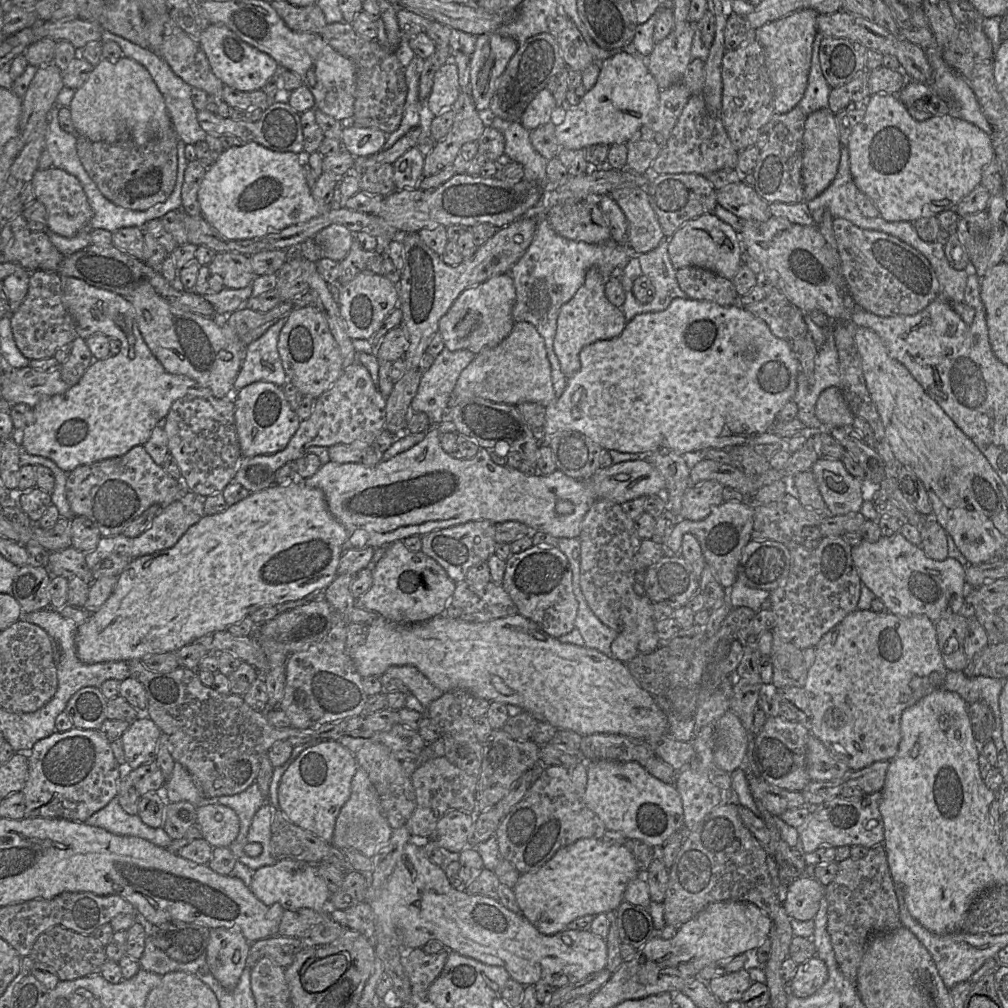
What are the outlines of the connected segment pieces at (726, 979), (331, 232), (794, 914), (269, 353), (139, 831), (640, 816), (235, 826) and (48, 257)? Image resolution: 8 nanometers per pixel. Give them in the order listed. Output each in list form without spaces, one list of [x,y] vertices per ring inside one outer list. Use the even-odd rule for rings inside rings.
[[[742,968],[736,972],[715,977],[707,982],[710,991],[723,1004],[740,1001],[744,992],[751,986],[748,970]]]
[[[331,224],[314,236],[315,243],[322,251],[322,258],[342,261],[349,253],[354,233],[340,224]]]
[[[800,877],[786,888],[782,906],[787,915],[795,920],[808,921],[817,914],[824,888],[815,877]]]
[[[280,319],[261,337],[247,345],[245,359],[234,382],[237,391],[258,381],[272,382],[279,387],[289,382],[278,351],[279,335],[286,320]]]
[[[117,796],[89,817],[85,823],[116,835],[140,837],[162,848],[168,848],[172,841],[162,827],[152,828],[146,825],[138,814],[126,813]]]
[[[587,761],[584,802],[607,830],[617,831],[626,839],[661,847],[672,833],[684,825],[682,800],[674,784],[662,782],[635,761]]]
[[[205,801],[197,808],[197,823],[203,838],[213,847],[229,847],[240,831],[236,812],[215,801]]]
[[[22,213],[8,222],[3,222],[1,238],[1,253],[29,272],[36,270],[57,272],[64,258],[64,255],[50,241],[46,231],[35,232],[29,229],[28,221]]]

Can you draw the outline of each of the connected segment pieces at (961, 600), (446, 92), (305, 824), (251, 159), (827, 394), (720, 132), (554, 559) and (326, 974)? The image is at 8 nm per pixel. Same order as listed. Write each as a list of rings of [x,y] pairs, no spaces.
[[[899,532],[892,537],[881,536],[876,542],[863,539],[860,544],[852,547],[852,559],[861,583],[881,599],[887,610],[895,615],[901,617],[926,615],[933,622],[937,622],[948,615],[962,613],[962,607],[965,611],[965,606],[968,606],[965,603],[965,592],[968,589],[965,567],[958,560],[950,557],[943,561],[928,558],[920,547],[910,543]]]
[[[446,63],[434,75],[432,91],[427,100],[429,110],[436,117],[452,109],[460,92],[458,68],[455,63]]]
[[[326,740],[307,748],[281,778],[278,788],[280,809],[293,824],[331,843],[337,816],[350,798],[352,779],[358,768],[354,753],[339,741]]]
[[[247,142],[242,146],[231,147],[222,152],[217,161],[207,169],[198,192],[198,201],[201,208],[201,214],[204,219],[214,227],[222,236],[229,240],[249,240],[265,237],[268,234],[279,232],[289,226],[305,223],[312,218],[318,217],[331,206],[322,206],[313,197],[311,189],[305,178],[304,164],[307,163],[309,154],[302,151],[299,154],[294,152],[276,152],[272,151],[256,142]]]
[[[838,387],[822,391],[816,402],[815,416],[824,429],[852,426],[855,418]]]
[[[694,94],[683,108],[669,139],[651,167],[658,175],[696,173],[706,177],[710,173],[725,168],[735,169],[738,154],[729,139],[721,117],[708,112],[703,94]]]
[[[533,545],[510,555],[502,581],[518,613],[538,624],[548,635],[559,638],[575,629],[578,602],[572,586],[572,570],[566,555],[553,545]]]
[[[348,953],[334,954],[312,963],[301,977],[303,988],[310,993],[327,990],[348,969]]]

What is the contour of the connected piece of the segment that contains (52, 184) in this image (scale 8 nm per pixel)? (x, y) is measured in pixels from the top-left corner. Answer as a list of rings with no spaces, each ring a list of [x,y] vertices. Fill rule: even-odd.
[[[55,167],[37,169],[31,180],[36,200],[46,208],[46,229],[64,237],[73,237],[92,218],[92,208],[80,181],[72,174]]]

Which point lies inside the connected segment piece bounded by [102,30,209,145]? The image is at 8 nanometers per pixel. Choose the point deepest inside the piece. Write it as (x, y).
(177, 94)

